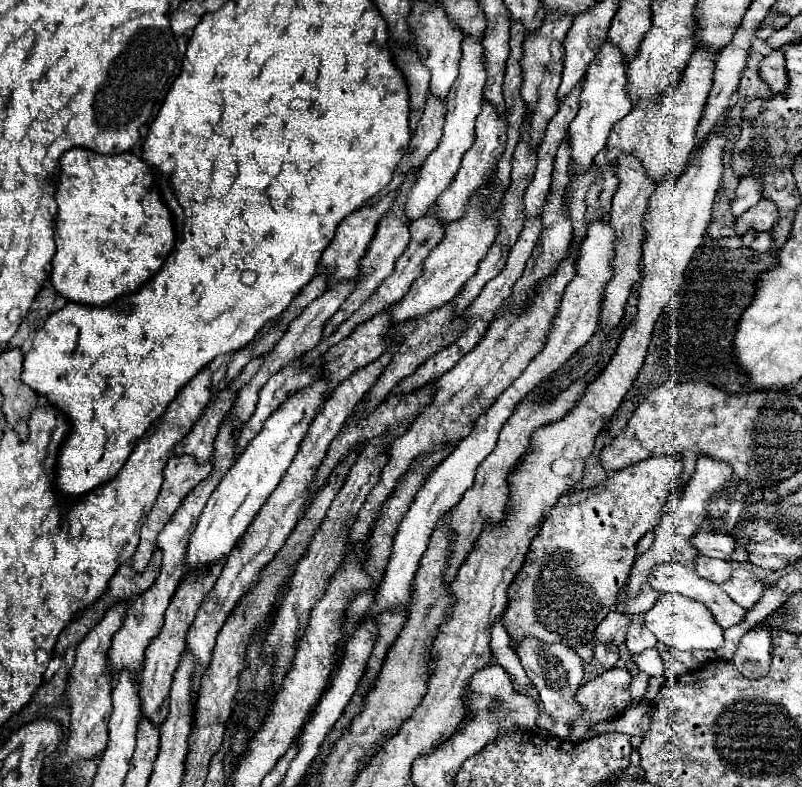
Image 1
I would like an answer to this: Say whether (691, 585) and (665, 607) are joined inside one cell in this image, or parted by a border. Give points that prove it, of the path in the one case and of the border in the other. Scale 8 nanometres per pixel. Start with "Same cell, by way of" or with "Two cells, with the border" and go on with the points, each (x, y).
Two cells, with the border (661, 594), (683, 594), (688, 596), (688, 598), (693, 598), (705, 604), (716, 617), (718, 624), (721, 624), (722, 628), (725, 629)

